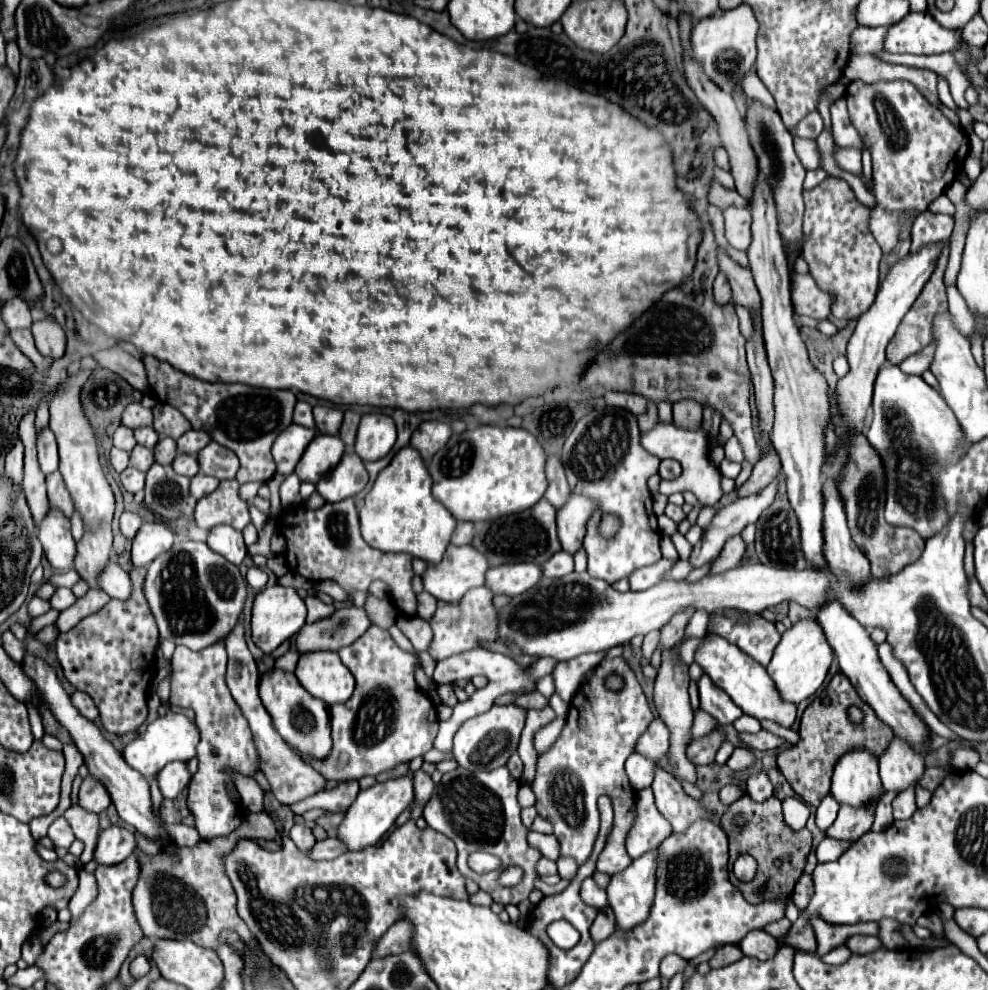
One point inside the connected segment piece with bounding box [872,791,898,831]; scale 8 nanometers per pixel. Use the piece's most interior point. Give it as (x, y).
(883, 810)

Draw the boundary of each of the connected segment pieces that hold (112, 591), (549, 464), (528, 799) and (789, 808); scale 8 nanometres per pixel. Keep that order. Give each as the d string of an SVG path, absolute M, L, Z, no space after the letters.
M110 561L108 567L104 567L104 575L100 577L100 589L104 589L112 599L128 599L132 591L130 577L120 565Z
M556 455L554 457L548 457L548 461L546 461L546 477L548 477L548 489L546 489L546 495L544 497L556 509L560 509L568 501L568 495L572 491L570 491L570 485L566 481L564 467L562 467L562 463L560 463L560 459Z
M522 783L520 785L520 795L518 795L518 801L520 801L520 807L532 807L534 805L534 793L532 793L532 789L530 789L530 785L526 785L526 783Z
M784 799L782 801L782 807L784 807L784 821L788 823L788 827L800 831L806 827L806 821L808 821L808 807L800 801L800 799Z

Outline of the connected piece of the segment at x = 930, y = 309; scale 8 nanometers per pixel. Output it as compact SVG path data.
M944 243L944 255L940 255L940 259L936 261L936 271L932 273L932 277L930 277L928 283L924 285L920 297L914 301L912 309L906 313L904 321L900 323L898 333L896 333L896 339L890 341L890 345L888 345L888 349L886 349L888 359L890 359L892 363L896 363L896 365L898 365L898 361L906 359L908 355L922 351L922 349L932 341L932 319L934 319L936 315L940 315L940 311L948 311L946 287L944 287L944 281L942 281L942 275L944 275L944 269L946 269L946 263L948 263L948 253L950 253L950 245Z

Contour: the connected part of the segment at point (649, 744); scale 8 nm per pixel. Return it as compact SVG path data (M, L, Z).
M654 719L644 735L640 735L640 741L636 741L636 753L648 757L655 763L668 752L670 735L668 729L660 719Z

